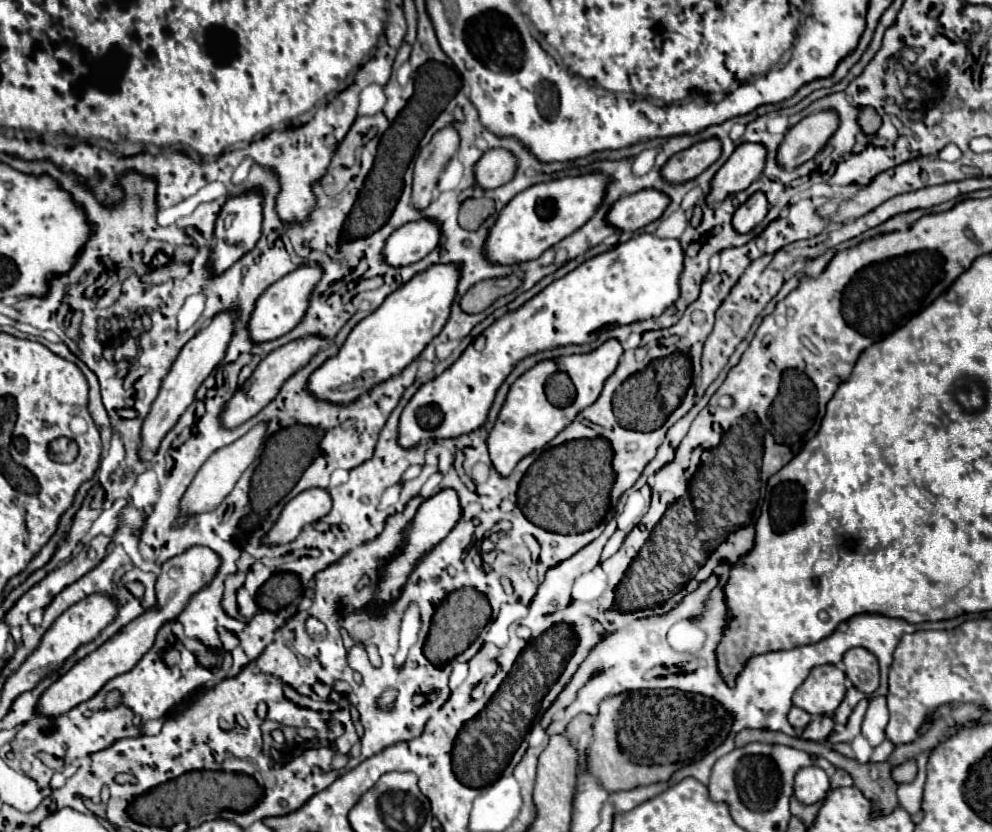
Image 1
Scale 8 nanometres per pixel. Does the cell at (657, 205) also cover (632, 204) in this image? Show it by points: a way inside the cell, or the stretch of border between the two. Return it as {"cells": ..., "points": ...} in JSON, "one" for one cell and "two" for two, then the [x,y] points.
{"cells":"one","points":[[646,203]]}

